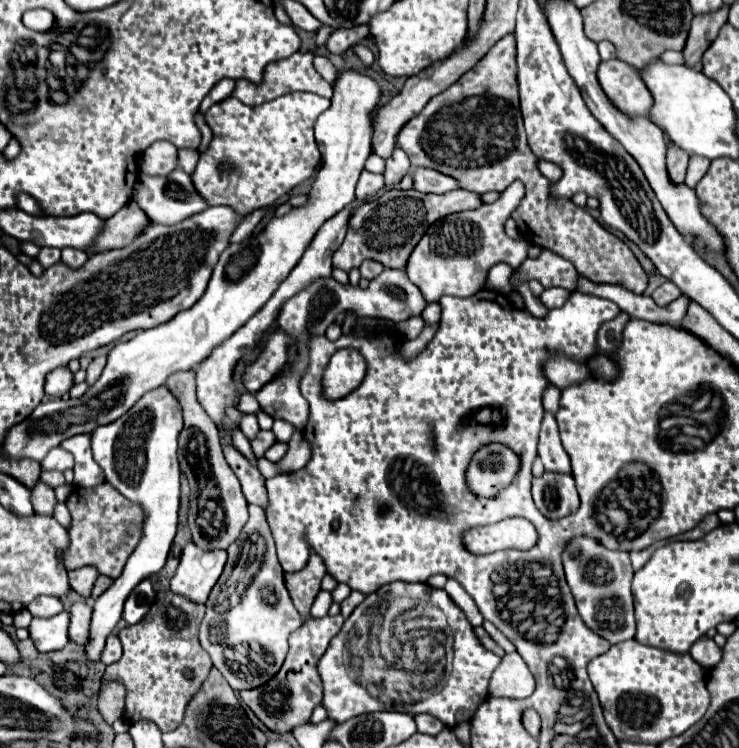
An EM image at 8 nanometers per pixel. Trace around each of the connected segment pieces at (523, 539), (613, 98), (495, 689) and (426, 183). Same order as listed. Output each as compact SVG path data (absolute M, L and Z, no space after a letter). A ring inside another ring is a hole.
M506 518L492 526L472 528L464 536L464 544L474 554L496 550L530 550L538 540L536 528L526 518Z
M616 58L600 64L598 80L608 100L620 112L624 112L630 118L650 116L654 100L644 80L640 78L640 70Z
M518 652L506 654L490 680L490 696L526 698L534 692L534 676Z
M414 168L412 172L414 176L414 188L420 192L434 192L434 194L444 194L448 190L456 190L458 188L458 180L452 176L446 176L442 172L436 170L428 170L428 168Z

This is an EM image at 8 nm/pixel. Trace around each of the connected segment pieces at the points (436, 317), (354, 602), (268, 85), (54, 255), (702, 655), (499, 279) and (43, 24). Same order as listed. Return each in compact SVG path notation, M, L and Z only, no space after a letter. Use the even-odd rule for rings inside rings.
M434 302L434 304L428 304L422 312L422 318L424 318L424 324L426 326L434 326L440 322L440 304Z
M352 592L344 602L342 602L342 616L348 618L352 614L352 610L364 600L364 596L360 596L360 592Z
M298 50L294 52L292 56L284 58L284 60L276 60L276 62L270 62L264 70L264 76L262 76L262 82L260 84L252 84L250 80L236 80L236 88L232 92L234 98L246 102L246 104L262 104L262 102L268 102L268 100L274 100L282 94L288 94L288 92L314 92L318 96L324 96L324 98L330 98L332 96L332 86L318 74L318 70L314 68L314 52L312 50Z
M42 248L40 250L40 254L36 256L36 260L44 266L44 268L50 268L52 264L56 264L58 262L58 248Z
M700 638L694 646L692 646L692 652L690 656L700 664L700 666L706 666L706 668L712 668L716 666L720 660L722 660L722 648L714 644L712 638Z
M504 262L492 266L492 270L488 272L488 282L486 286L496 290L496 292L502 292L502 294L508 294L512 288L508 288L508 276L512 274L512 268Z
M28 10L24 14L24 26L36 32L46 32L48 28L52 28L54 24L54 16L48 10Z

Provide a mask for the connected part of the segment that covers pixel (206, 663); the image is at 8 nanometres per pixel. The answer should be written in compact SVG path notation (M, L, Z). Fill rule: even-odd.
M158 592L148 616L138 624L120 630L118 638L124 646L124 654L118 662L106 666L102 688L108 682L118 682L126 688L124 720L128 724L134 720L154 720L162 732L172 732L182 724L188 702L212 670L212 660L198 640L202 618L202 604L192 604L192 600L184 600L172 592ZM186 668L194 670L194 680L184 678L182 672Z

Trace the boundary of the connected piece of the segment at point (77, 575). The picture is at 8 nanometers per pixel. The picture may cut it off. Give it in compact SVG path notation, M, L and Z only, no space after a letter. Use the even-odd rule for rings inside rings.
M82 566L82 568L76 568L76 570L68 572L72 590L78 592L80 596L86 596L86 598L90 596L92 586L94 586L94 582L96 582L98 576L100 576L100 572L94 566Z

